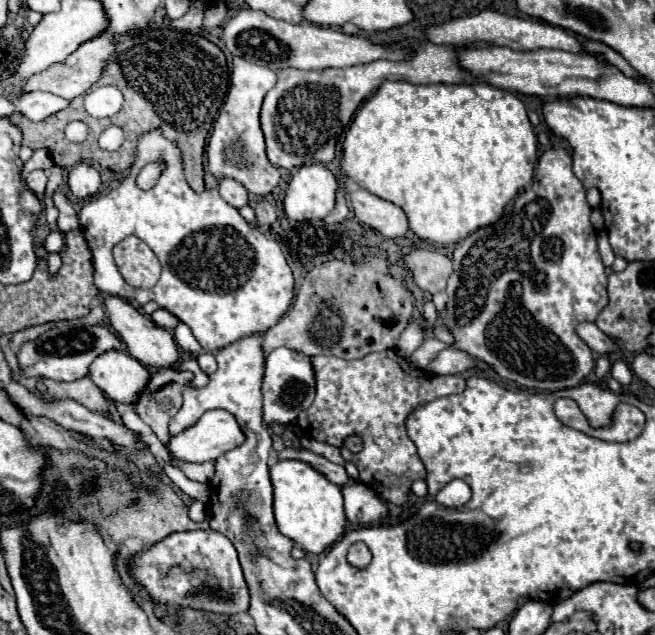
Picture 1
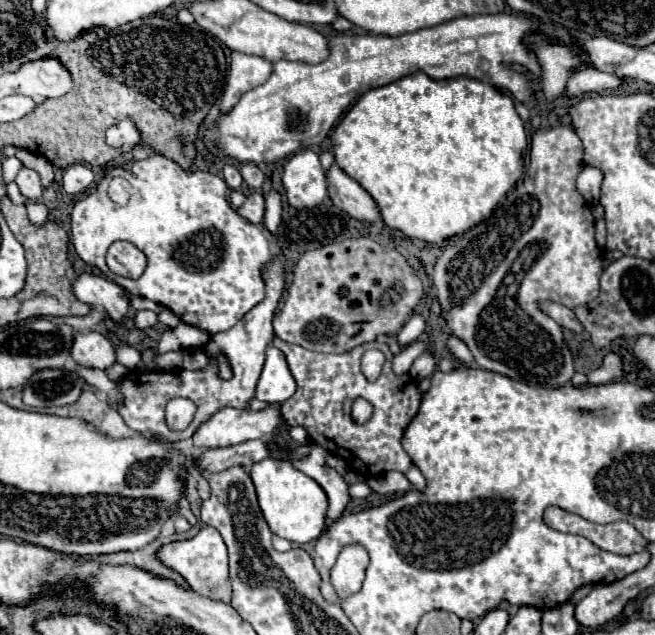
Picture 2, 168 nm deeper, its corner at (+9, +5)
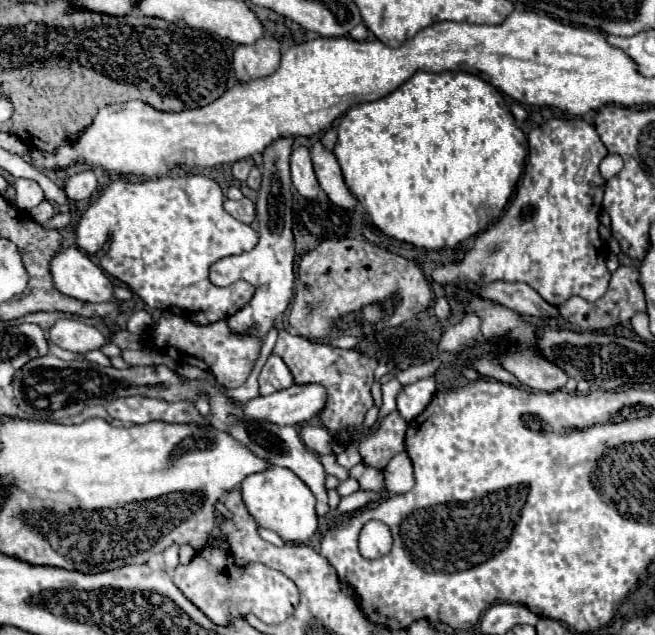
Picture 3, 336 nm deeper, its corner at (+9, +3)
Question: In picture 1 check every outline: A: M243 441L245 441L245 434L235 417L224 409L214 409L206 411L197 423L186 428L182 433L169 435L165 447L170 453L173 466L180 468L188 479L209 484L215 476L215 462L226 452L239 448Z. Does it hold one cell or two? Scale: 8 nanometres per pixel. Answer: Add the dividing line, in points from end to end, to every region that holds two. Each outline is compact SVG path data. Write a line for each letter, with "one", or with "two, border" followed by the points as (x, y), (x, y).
A: two, border (171, 460), (195, 463), (207, 460), (214, 462)

